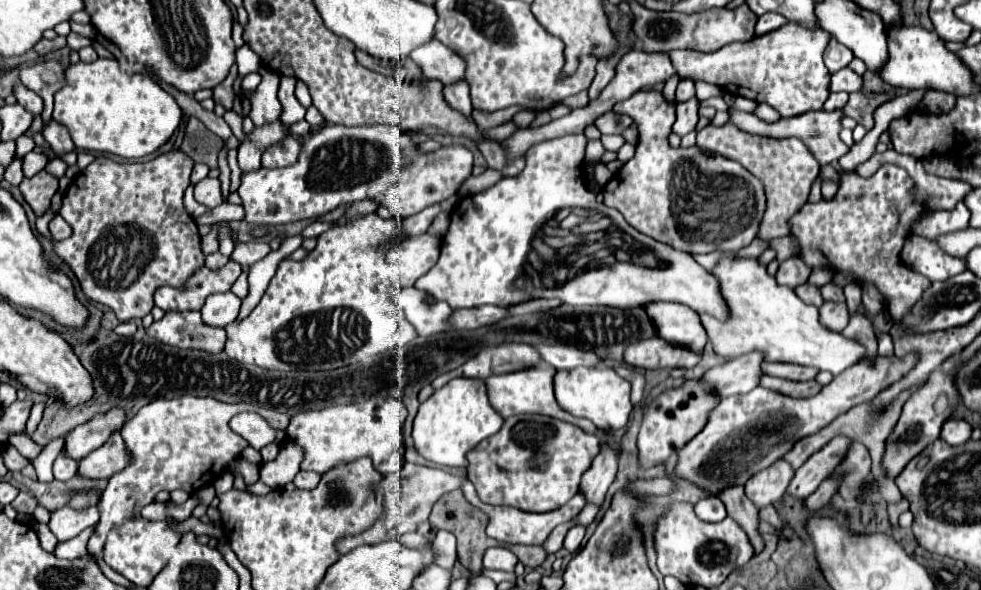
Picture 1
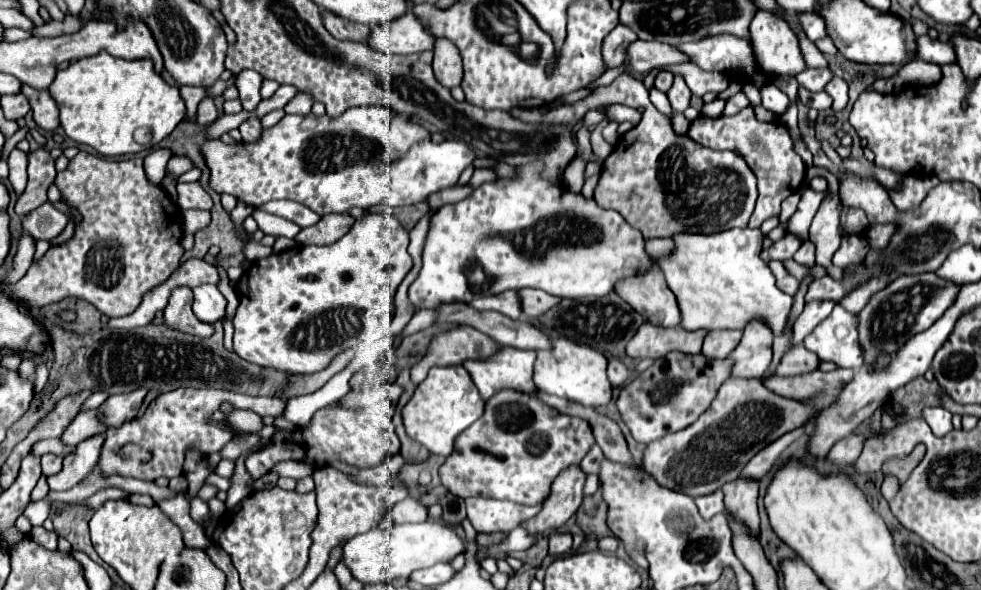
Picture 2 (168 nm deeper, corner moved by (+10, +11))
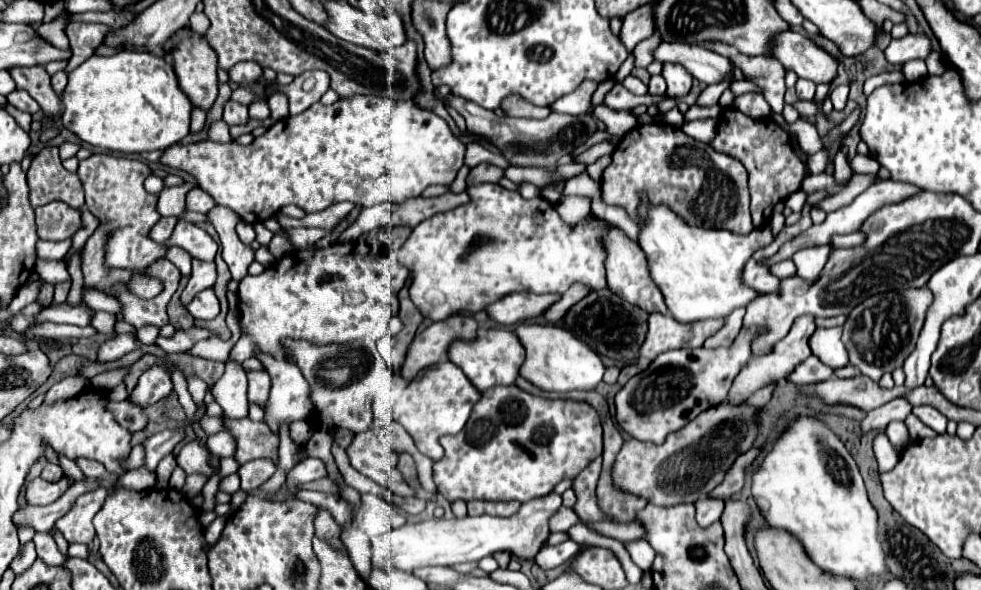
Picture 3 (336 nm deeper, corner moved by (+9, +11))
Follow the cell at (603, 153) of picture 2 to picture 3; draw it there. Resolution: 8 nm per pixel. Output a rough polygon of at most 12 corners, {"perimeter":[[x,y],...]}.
{"perimeter":[[603,103],[597,117],[609,133],[619,137],[637,125],[629,111],[617,111]]}

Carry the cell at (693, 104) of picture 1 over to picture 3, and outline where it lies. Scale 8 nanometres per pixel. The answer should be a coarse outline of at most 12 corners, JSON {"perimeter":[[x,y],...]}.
{"perimeter":[[665,63],[661,77],[667,95],[687,95],[693,77],[679,63]]}

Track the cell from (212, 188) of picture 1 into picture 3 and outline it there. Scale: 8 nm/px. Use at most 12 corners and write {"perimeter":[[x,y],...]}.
{"perimeter":[[203,189],[187,195],[187,209],[209,213],[217,203]]}

